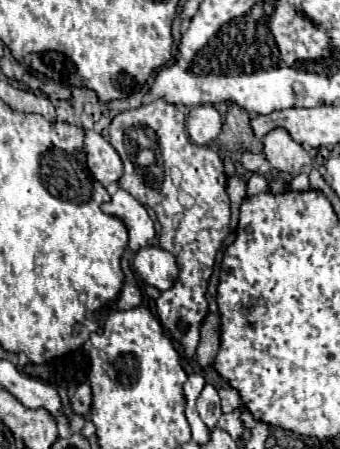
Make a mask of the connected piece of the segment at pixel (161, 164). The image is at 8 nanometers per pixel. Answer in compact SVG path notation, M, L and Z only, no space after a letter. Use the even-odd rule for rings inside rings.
M161 99L135 111L119 113L109 127L109 135L109 143L123 161L119 185L155 211L157 221L161 223L159 247L173 253L177 259L179 279L169 291L159 295L157 315L177 351L185 359L193 359L199 343L199 325L207 315L207 283L215 255L229 233L229 197L225 193L227 175L223 171L223 161L213 149L191 143L185 129L185 113ZM179 193L189 193L195 199L195 205L189 209L181 207Z

